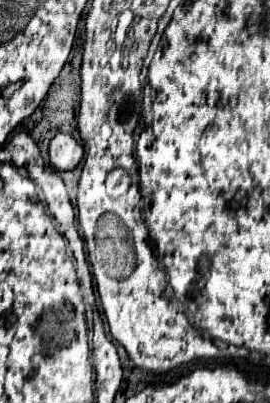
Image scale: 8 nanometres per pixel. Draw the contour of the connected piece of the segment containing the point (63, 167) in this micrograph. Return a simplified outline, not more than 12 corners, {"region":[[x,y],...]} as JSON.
{"region":[[66,133],[50,143],[56,171],[72,171],[84,157],[84,145]]}

